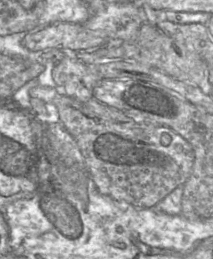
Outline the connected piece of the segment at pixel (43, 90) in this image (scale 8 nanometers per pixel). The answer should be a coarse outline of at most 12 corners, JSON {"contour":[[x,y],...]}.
{"contour":[[37,85],[74,137],[97,190],[153,208],[192,173],[171,128],[89,116]]}

